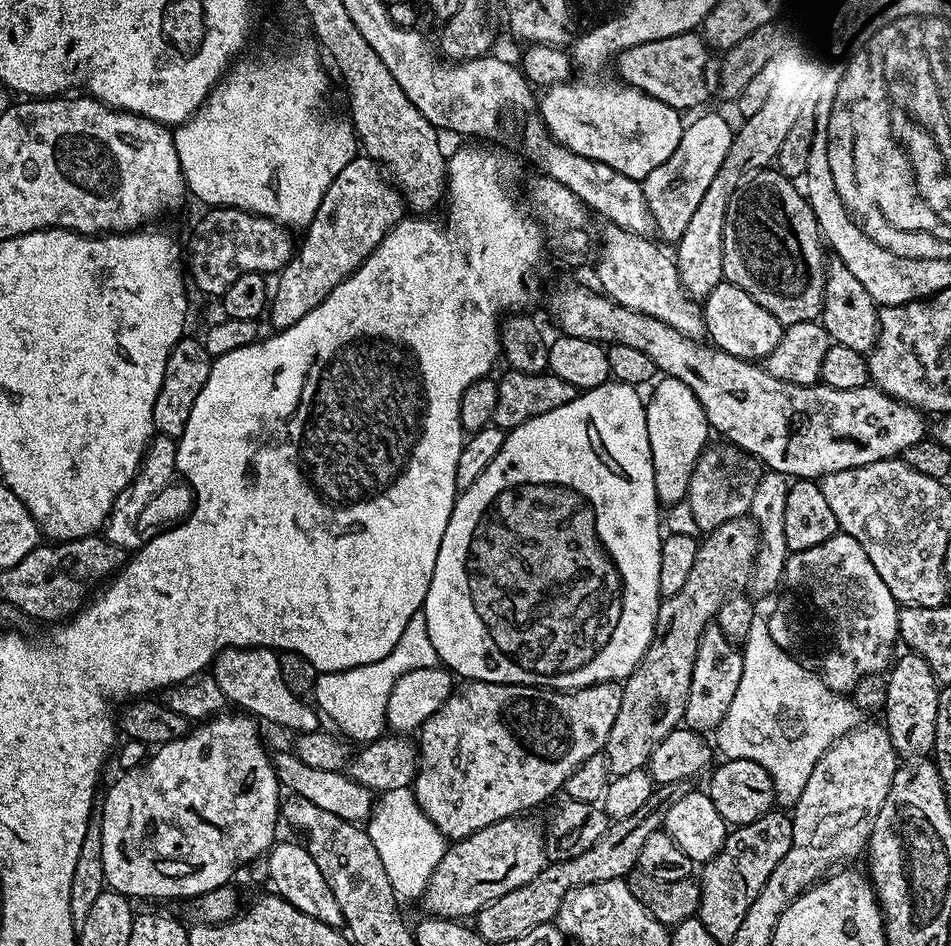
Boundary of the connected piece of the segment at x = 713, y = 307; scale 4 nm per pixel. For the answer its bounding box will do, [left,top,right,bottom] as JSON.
[702,282,785,361]

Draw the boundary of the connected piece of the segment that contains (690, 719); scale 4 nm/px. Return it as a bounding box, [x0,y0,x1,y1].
[683,626,744,734]

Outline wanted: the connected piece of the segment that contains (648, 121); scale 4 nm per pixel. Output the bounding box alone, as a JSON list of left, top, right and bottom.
[538,82,686,182]

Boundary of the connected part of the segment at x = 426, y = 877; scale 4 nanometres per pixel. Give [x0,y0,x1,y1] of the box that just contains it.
[366,787,449,900]

